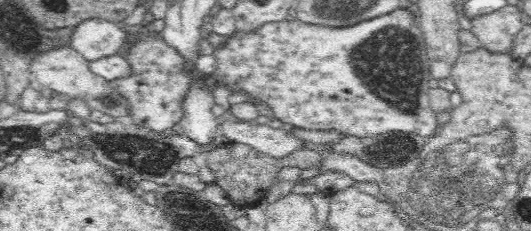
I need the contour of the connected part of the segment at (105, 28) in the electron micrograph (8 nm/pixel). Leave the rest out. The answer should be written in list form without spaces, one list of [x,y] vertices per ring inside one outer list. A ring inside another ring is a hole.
[[[91,18],[74,27],[69,46],[90,62],[119,55],[127,51],[130,35],[118,24],[104,19]]]

